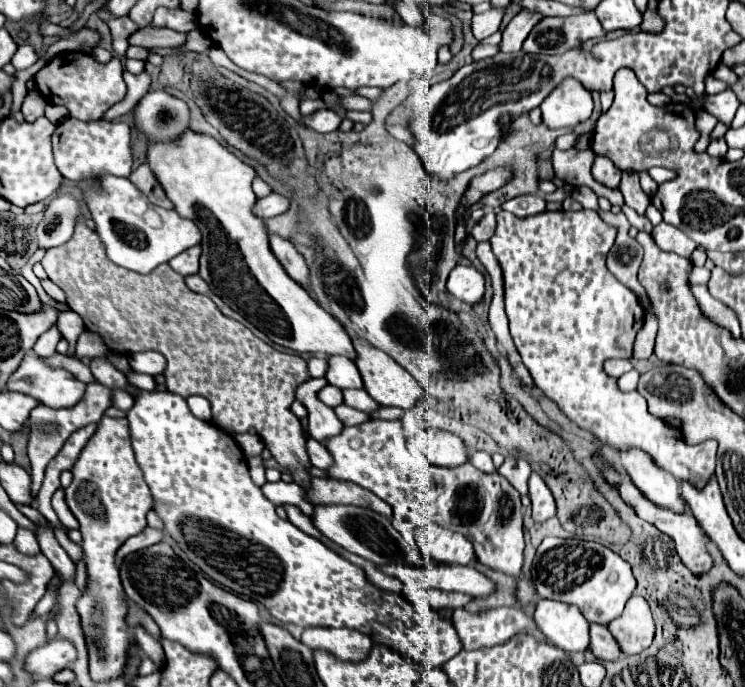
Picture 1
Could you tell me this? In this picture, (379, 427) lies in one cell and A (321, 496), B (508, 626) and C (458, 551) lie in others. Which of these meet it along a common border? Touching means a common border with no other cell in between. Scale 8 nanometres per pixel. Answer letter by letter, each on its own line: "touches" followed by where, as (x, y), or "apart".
A: touches (361, 487)
B: touches (526, 612)
C: touches (453, 530)

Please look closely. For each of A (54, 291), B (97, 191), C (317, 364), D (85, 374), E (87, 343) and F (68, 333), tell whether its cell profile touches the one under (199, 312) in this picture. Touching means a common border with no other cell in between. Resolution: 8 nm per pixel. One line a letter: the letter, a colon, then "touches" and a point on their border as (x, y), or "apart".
A: touches (59, 288)
B: touches (122, 266)
C: touches (307, 369)
D: apart
E: touches (99, 336)
F: touches (80, 316)

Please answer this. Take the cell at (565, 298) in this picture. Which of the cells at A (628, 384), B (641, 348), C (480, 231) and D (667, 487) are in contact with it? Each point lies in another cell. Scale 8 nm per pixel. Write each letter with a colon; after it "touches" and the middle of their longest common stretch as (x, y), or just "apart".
A: touches (622, 390)
B: touches (639, 329)
C: touches (496, 227)
D: touches (652, 459)

